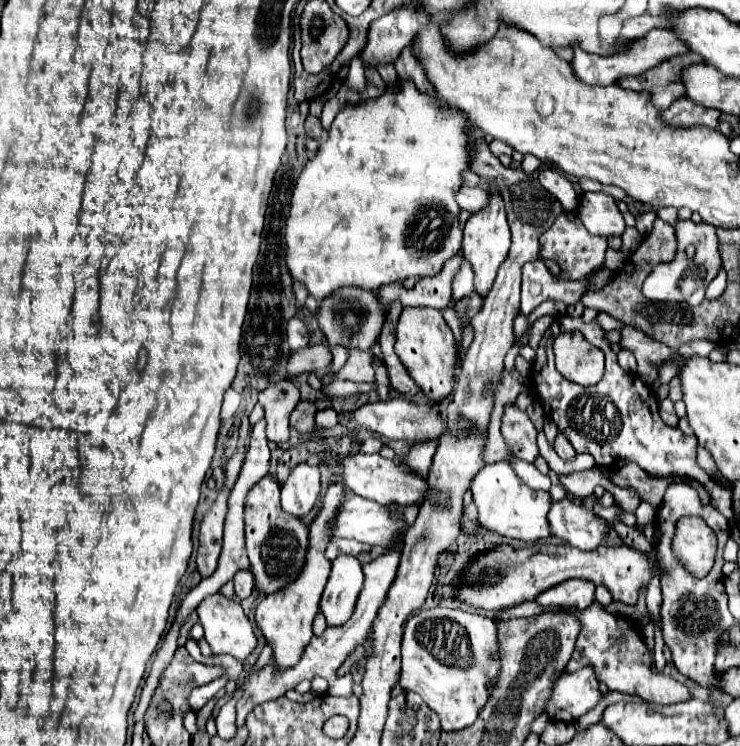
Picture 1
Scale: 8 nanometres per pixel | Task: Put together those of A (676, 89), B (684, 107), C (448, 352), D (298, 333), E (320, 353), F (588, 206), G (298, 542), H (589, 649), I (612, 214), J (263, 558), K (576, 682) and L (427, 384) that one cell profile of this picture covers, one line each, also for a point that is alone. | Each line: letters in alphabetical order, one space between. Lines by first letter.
A
B
C L
D
E
F I
G J
H
K

